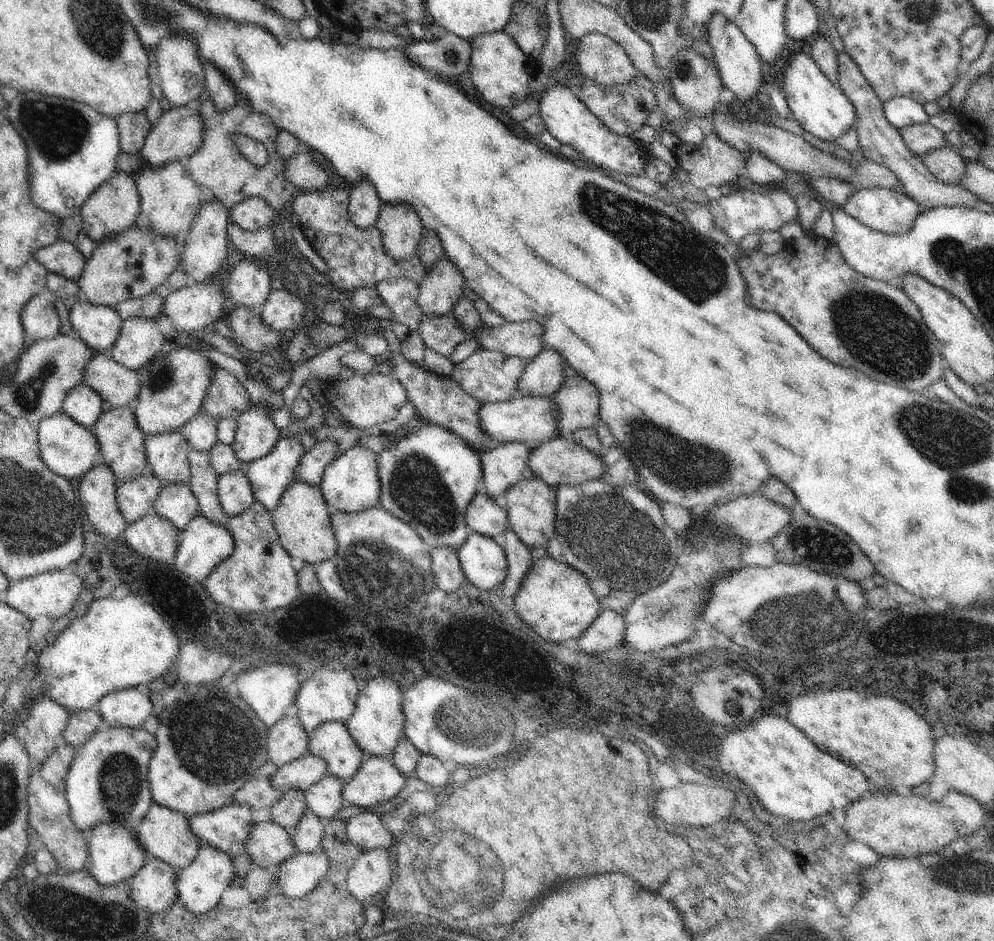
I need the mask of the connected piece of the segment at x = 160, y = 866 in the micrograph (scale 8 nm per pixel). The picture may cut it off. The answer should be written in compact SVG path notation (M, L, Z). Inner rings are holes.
M149 856L133 876L131 899L152 914L162 912L177 900L177 870L172 865Z

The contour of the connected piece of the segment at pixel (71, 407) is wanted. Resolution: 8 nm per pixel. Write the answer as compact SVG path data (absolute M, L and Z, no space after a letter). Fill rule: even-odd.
M87 384L76 385L64 399L61 410L85 427L93 427L103 413L103 398Z

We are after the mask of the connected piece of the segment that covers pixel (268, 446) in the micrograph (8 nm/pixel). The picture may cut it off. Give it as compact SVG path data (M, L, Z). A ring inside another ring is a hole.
M264 402L248 406L236 417L237 429L231 447L236 456L246 466L258 459L263 459L281 437L281 429L270 419L270 411Z

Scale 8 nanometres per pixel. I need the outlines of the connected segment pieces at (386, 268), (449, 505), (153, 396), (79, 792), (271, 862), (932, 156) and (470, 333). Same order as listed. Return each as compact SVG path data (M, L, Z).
M328 184L321 190L300 192L289 208L300 217L298 225L312 248L326 262L334 288L341 292L371 289L388 279L409 278L420 283L427 273L417 252L410 259L394 259L385 251L378 228L374 225L365 229L356 226L349 215L348 186L338 188Z
M419 421L419 426L402 437L395 447L377 455L377 463L381 482L379 504L389 513L409 524L430 546L458 550L466 542L473 533L465 521L466 509L476 494L476 484L483 478L481 456L476 449L447 428Z
M190 346L176 347L150 362L148 378L141 384L140 402L135 415L141 431L150 435L178 431L195 414L201 412L215 369L215 364L203 350Z
M104 727L96 731L77 751L66 777L66 798L70 807L73 823L81 830L90 833L98 823L119 821L135 829L140 826L147 810L153 803L147 774L149 762L157 750L155 735L144 727Z
M277 822L256 823L244 843L253 867L278 874L281 864L296 853L293 838Z
M950 144L930 150L921 160L935 177L945 183L958 185L965 173L966 161Z
M453 314L424 318L417 328L425 346L446 357L460 342L470 340L470 338L476 340L479 336L477 330L465 329Z

